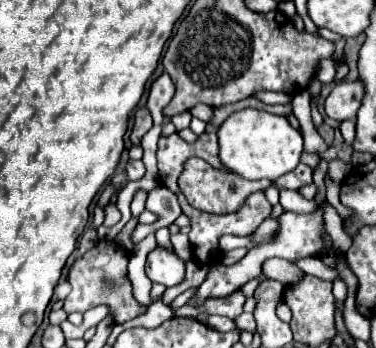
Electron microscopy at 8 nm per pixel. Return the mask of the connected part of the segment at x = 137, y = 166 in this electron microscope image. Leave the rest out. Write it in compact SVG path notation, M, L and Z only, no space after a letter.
M129 160L127 162L127 176L129 180L139 180L145 174L145 166L141 160Z

